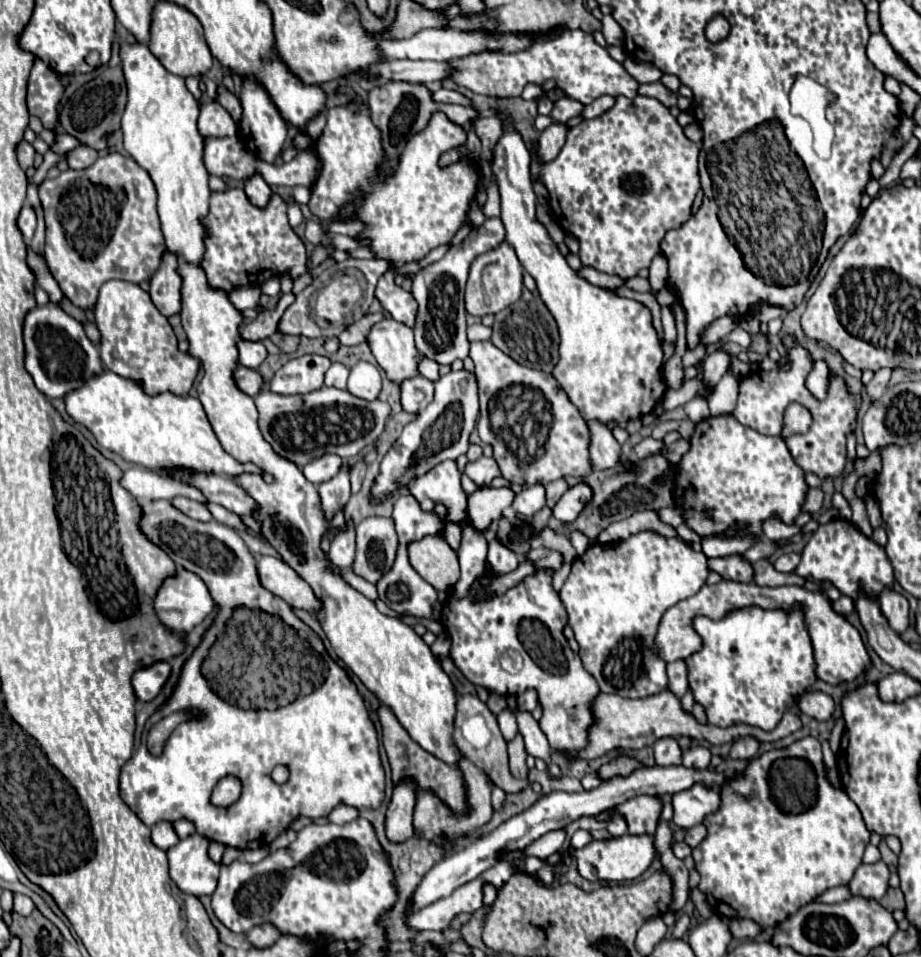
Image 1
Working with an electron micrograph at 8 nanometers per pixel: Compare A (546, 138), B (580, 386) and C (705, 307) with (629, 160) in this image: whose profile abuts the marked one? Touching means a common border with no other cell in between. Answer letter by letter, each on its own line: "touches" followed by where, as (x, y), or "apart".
A: touches (558, 152)
B: touches (529, 170)
C: touches (671, 229)

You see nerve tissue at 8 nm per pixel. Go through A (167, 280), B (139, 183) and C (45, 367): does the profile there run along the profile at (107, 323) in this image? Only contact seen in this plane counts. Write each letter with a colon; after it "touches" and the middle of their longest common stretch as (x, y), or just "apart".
A: touches (156, 306)
B: touches (112, 279)
C: touches (100, 357)

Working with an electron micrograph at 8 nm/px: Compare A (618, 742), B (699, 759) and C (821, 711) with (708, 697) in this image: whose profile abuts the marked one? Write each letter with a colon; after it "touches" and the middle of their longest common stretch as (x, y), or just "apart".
A: touches (750, 725)
B: apart
C: touches (798, 698)

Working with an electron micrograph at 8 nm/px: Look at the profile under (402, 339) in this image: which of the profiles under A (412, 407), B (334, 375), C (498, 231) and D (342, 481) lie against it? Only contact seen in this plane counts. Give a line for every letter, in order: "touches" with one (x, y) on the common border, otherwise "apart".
A: touches (406, 378)
B: apart
C: touches (414, 341)
D: apart

